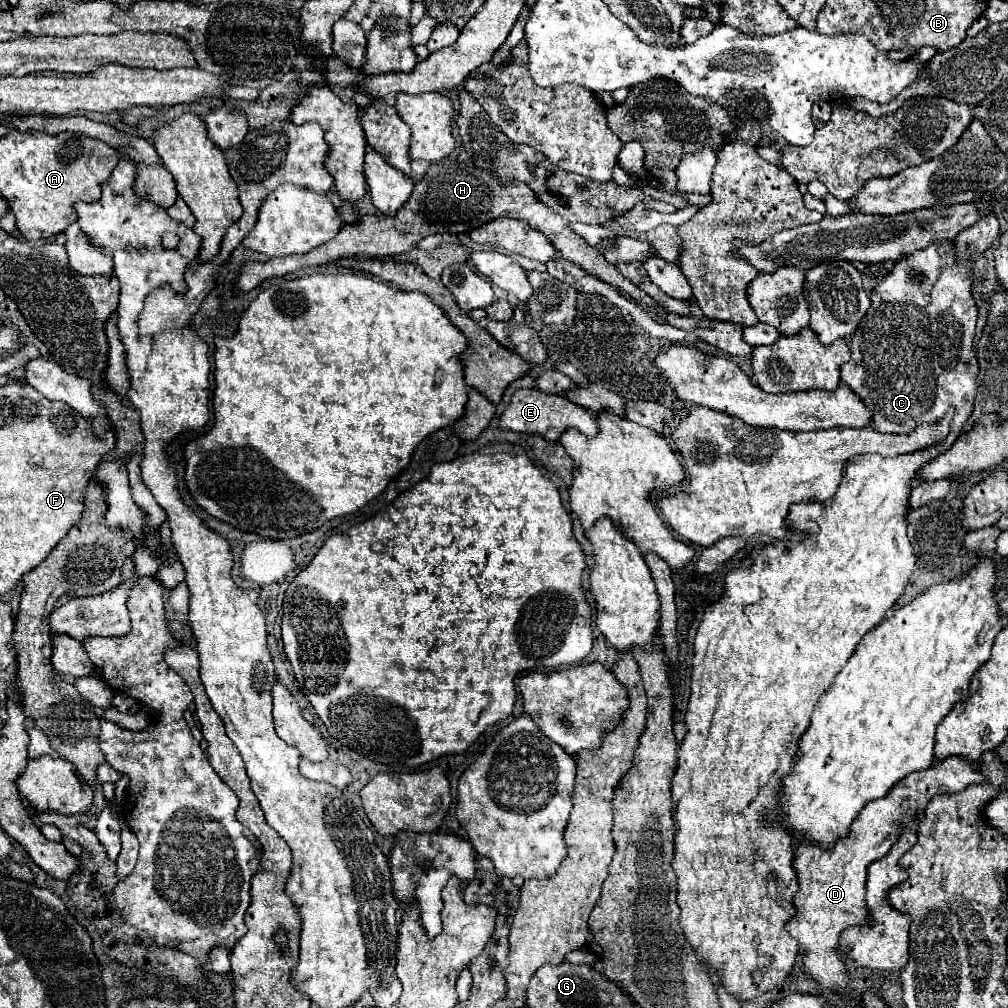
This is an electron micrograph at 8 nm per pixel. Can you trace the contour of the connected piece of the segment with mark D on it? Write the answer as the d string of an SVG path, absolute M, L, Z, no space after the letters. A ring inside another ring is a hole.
M946 757L944 761L932 763L932 767L928 767L926 771L918 771L918 773L908 775L906 779L898 781L894 785L894 789L890 791L890 795L886 795L884 799L876 799L876 801L866 803L866 807L860 811L860 815L852 823L850 835L846 839L840 839L834 845L832 853L826 853L820 845L812 843L810 839L806 839L806 843L798 845L796 857L794 857L794 869L798 873L800 891L794 897L796 917L786 923L786 931L790 931L802 947L806 947L804 949L804 969L812 979L816 979L820 983L822 989L830 989L830 991L838 991L838 993L846 993L846 989L848 989L848 981L850 981L848 979L848 969L844 965L844 961L838 957L838 949L836 949L838 947L838 937L846 927L862 925L862 923L868 921L870 915L868 915L868 909L866 909L866 867L874 859L880 859L890 851L892 843L900 835L900 819L912 819L914 829L916 829L924 819L924 811L926 811L926 805L930 803L930 799L934 799L936 795L942 795L942 793L960 793L968 785L982 783L982 781L986 781L986 777L982 777L982 773L976 771L968 759Z

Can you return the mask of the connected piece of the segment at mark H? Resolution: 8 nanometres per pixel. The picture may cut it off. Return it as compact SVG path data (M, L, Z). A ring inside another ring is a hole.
M444 159L444 161L430 165L428 173L416 183L416 189L414 189L410 201L392 219L388 219L386 215L364 215L362 219L358 219L354 223L344 225L342 231L334 239L330 239L330 243L324 243L306 255L274 257L274 259L268 259L266 263L248 261L242 267L240 277L236 279L236 291L250 291L270 277L286 275L286 273L292 273L300 267L314 267L314 265L330 263L338 257L354 257L354 255L380 257L380 255L406 253L406 251L414 249L428 235L468 233L474 227L480 227L494 217L510 217L510 219L518 219L518 221L528 223L532 229L544 233L554 243L554 247L564 255L566 261L578 265L588 275L598 277L600 281L618 287L624 295L628 295L632 301L642 305L644 311L654 311L654 309L664 311L658 303L654 303L654 299L650 299L650 295L646 295L644 291L634 287L634 283L630 283L628 279L618 275L618 269L614 265L606 263L606 259L602 257L602 253L598 249L586 245L558 213L550 211L550 207L544 207L534 197L534 191L530 191L530 187L526 187L518 181L510 181L508 185L500 185L498 175L492 175L490 171L480 171L474 165L464 165L456 159L454 161Z

